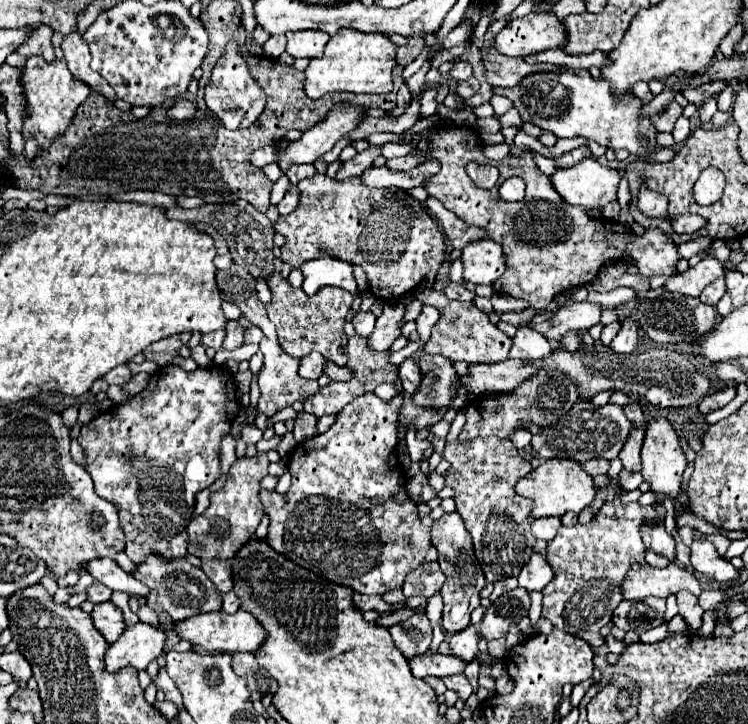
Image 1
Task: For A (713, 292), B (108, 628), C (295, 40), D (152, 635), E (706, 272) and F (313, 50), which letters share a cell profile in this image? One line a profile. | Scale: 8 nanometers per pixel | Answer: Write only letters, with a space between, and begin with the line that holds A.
A
B
C F
D
E

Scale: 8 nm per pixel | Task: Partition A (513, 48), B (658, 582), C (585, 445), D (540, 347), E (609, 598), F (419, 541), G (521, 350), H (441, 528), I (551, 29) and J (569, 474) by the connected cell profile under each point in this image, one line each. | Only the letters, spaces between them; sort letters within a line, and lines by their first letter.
A I
B
C
D G
E
F
H
J

